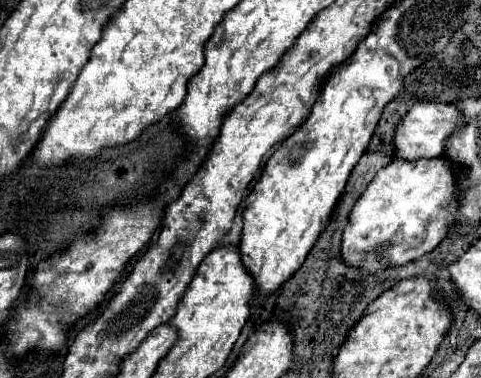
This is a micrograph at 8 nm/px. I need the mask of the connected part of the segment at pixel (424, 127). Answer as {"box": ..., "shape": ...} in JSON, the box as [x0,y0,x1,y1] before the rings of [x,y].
{"box":[395,102,463,160],"shape":[[[421,102],[415,104],[405,118],[399,122],[395,130],[395,156],[405,160],[417,160],[417,158],[435,158],[441,156],[445,150],[447,138],[459,130],[463,124],[461,110],[455,104],[441,104],[441,102]]]}

